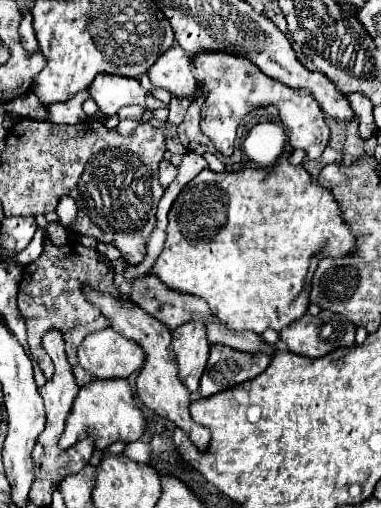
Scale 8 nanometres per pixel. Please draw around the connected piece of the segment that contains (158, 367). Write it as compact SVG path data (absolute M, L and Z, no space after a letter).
M89 287L83 289L85 297L97 305L105 315L107 319L111 319L111 327L125 335L127 339L133 339L135 343L139 343L145 351L145 365L137 377L137 397L141 399L141 403L149 409L153 409L155 413L159 413L161 417L173 421L175 425L179 425L181 429L185 429L185 433L189 435L189 439L193 441L193 445L199 449L199 451L205 451L209 447L209 441L211 441L211 431L203 425L197 425L191 415L189 415L189 405L191 405L191 393L189 389L179 381L177 377L177 359L175 359L175 353L171 349L171 331L167 327L161 327L161 323L153 321L149 313L141 311L137 305L131 305L131 303L117 303L111 295L103 295L99 291L93 291Z

